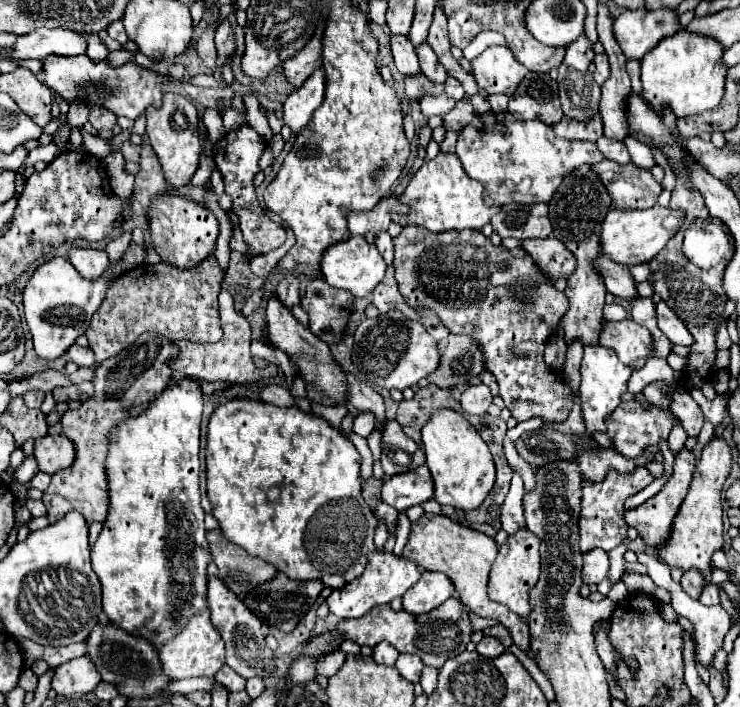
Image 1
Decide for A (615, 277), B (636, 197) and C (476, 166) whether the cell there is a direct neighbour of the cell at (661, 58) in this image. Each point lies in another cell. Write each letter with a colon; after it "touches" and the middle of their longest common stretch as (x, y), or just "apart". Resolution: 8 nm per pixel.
A: apart
B: apart
C: apart

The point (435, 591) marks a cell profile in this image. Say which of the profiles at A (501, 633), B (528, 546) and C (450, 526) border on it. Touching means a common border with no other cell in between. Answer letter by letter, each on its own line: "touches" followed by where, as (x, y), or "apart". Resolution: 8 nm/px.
A: apart
B: apart
C: touches (445, 576)

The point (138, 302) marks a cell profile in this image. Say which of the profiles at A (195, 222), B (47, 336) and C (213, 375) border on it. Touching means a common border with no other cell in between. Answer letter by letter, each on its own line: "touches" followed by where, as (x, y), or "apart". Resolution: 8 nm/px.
A: touches (186, 268)
B: touches (95, 311)
C: touches (219, 326)

